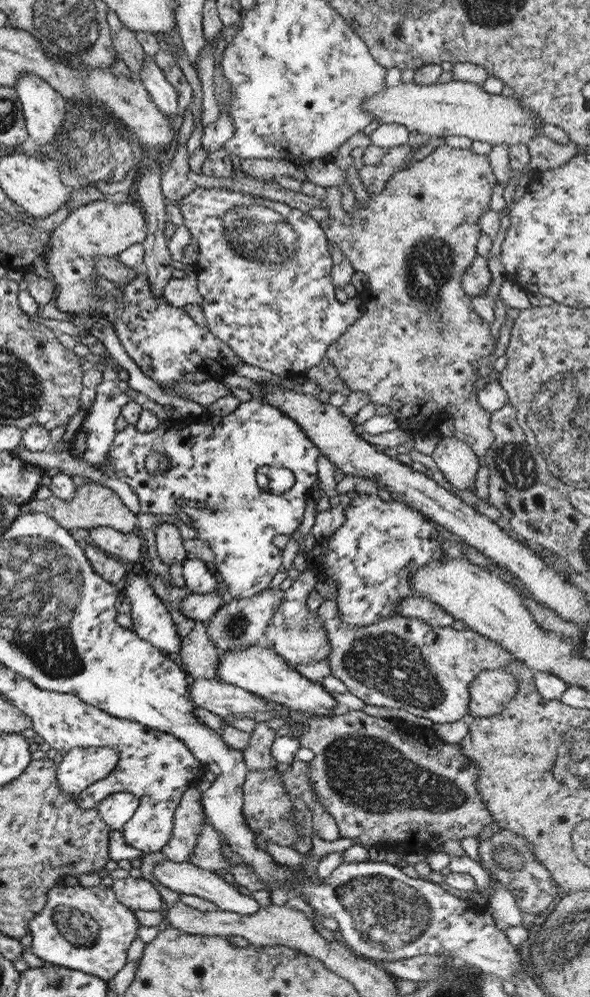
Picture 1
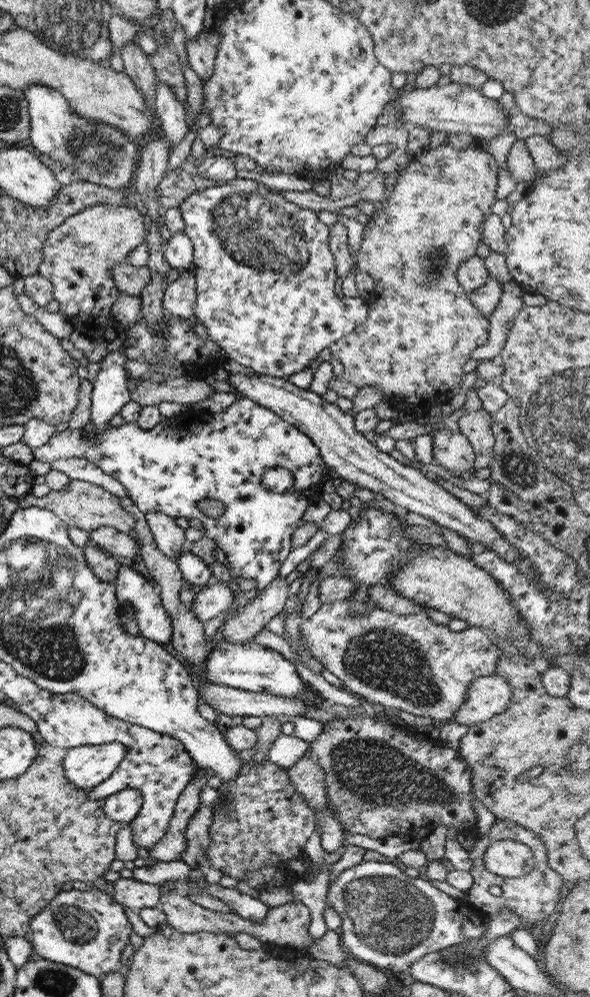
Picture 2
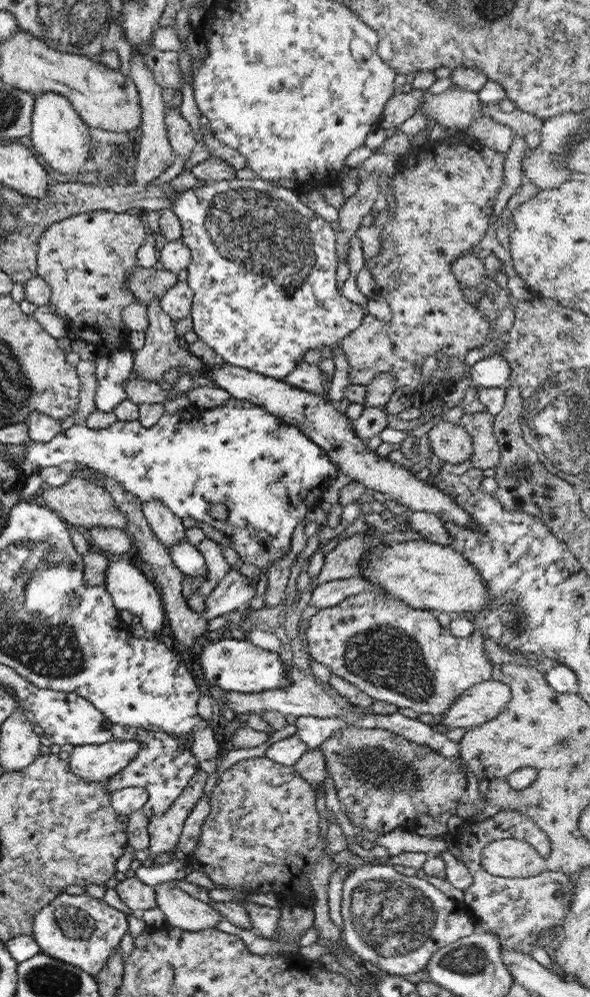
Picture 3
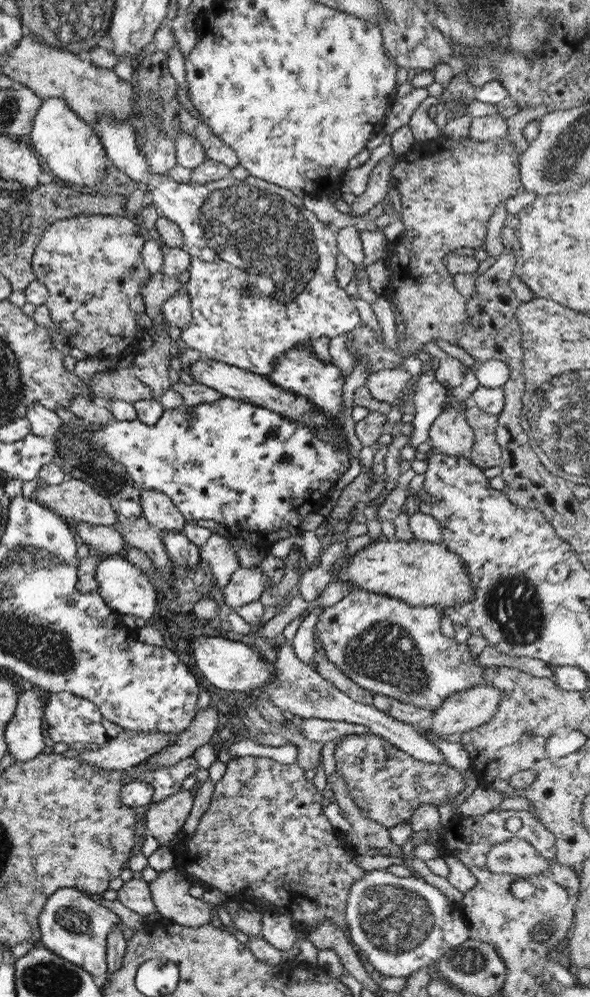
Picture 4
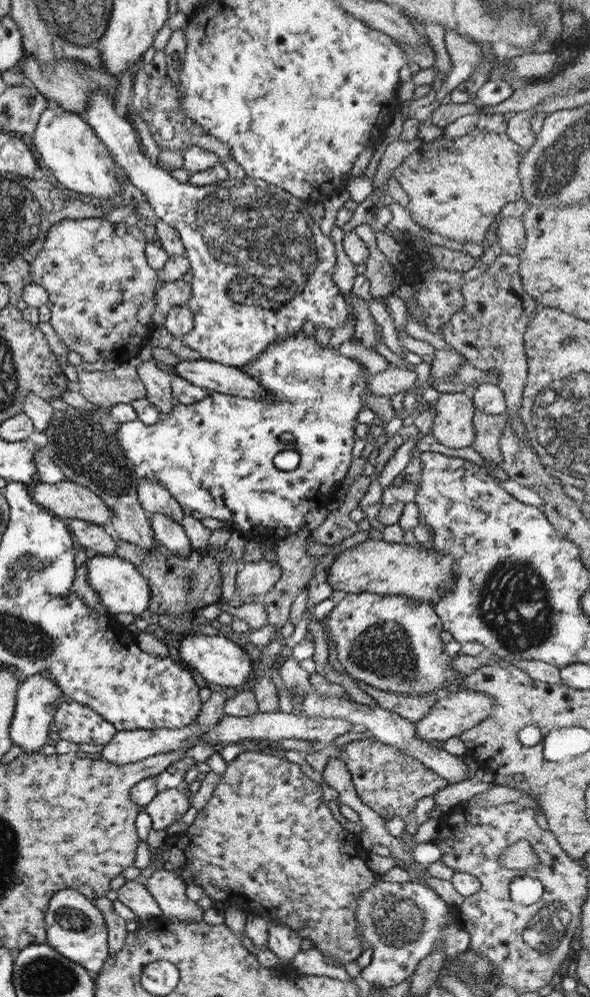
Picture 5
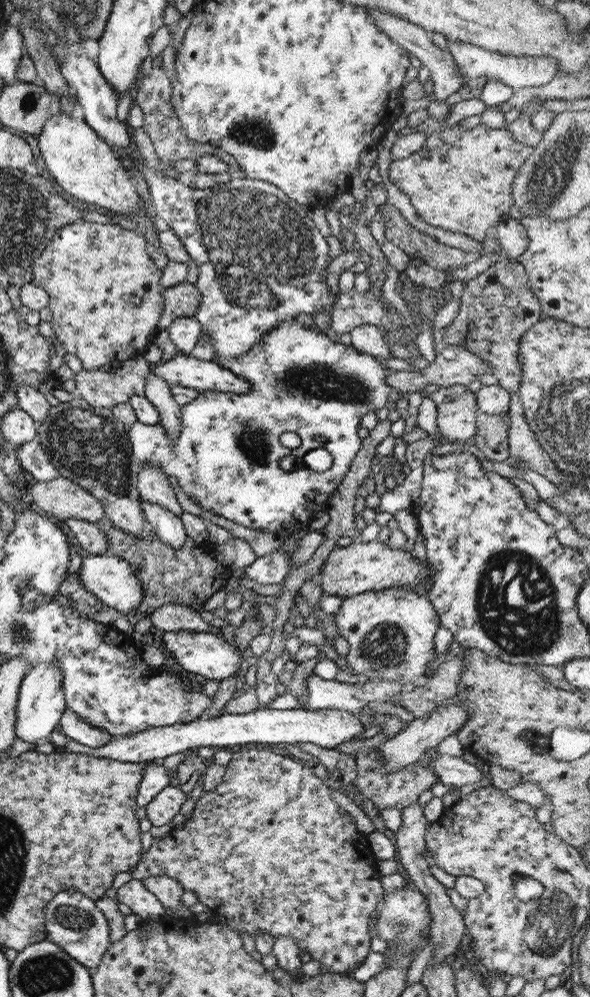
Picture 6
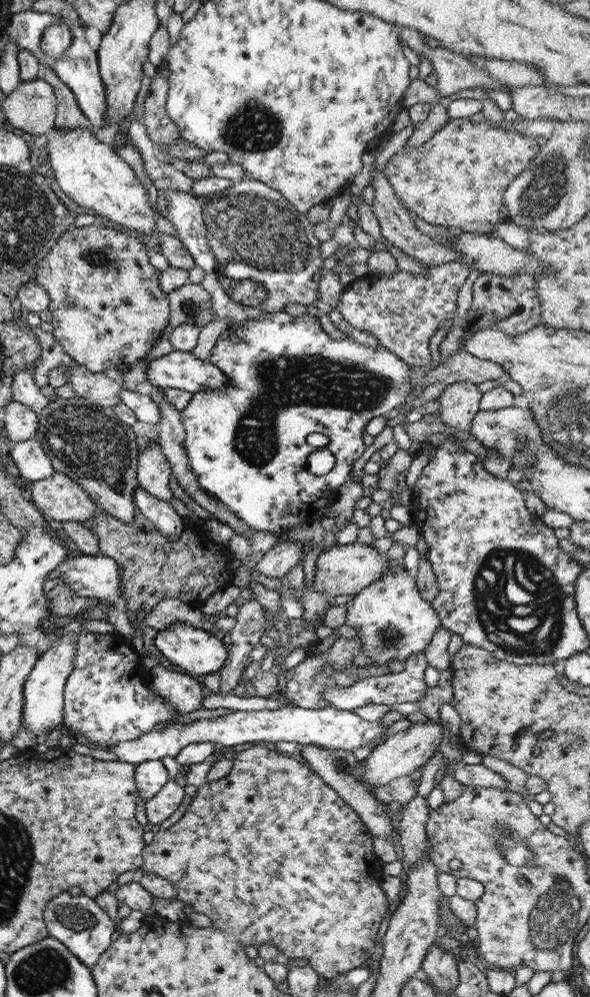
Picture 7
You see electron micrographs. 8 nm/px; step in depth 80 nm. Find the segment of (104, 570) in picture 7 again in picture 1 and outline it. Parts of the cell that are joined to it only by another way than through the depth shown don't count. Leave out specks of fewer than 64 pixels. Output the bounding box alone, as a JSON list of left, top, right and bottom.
[120,572,179,658]

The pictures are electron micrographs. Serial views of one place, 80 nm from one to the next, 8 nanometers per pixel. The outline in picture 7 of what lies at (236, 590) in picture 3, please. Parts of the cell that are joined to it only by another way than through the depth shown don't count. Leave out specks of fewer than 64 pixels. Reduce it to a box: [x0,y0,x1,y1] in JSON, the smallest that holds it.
[254,542,301,580]

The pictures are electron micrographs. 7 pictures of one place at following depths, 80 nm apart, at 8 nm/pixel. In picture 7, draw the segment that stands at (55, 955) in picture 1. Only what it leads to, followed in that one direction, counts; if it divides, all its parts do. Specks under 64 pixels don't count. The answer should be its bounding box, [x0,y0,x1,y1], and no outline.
[41,891,116,968]

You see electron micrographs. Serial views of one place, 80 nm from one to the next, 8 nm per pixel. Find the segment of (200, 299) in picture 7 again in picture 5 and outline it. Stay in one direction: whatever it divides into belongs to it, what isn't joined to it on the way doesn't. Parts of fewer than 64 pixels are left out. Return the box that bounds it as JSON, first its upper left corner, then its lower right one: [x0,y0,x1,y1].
[152,278,191,325]

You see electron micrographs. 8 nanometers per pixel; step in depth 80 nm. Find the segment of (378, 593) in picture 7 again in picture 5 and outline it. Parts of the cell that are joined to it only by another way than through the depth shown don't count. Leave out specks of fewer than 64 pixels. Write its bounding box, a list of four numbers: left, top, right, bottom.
[327,593,465,695]

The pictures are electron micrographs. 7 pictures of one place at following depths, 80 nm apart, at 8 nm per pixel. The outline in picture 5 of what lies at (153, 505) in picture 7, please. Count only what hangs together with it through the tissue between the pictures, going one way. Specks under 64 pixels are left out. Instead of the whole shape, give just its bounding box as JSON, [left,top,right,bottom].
[148,513,193,558]

